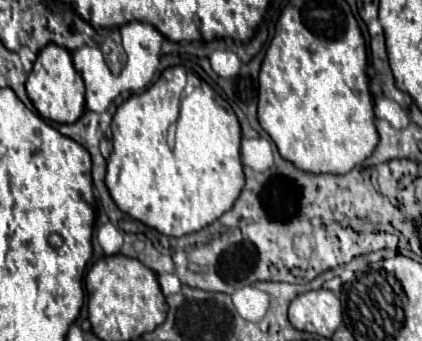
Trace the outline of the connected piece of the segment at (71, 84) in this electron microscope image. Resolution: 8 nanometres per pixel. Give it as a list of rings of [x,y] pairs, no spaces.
[[[54,43],[46,45],[38,53],[34,69],[26,81],[26,91],[28,91],[28,97],[30,97],[32,105],[36,107],[36,111],[44,119],[50,119],[56,123],[74,123],[86,109],[84,107],[84,81],[74,69],[72,55],[68,49],[58,47]]]

